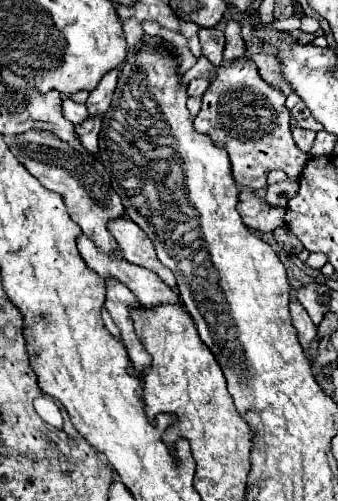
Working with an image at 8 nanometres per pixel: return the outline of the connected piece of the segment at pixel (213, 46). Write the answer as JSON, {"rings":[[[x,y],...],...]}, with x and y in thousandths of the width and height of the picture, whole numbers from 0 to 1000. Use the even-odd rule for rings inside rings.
{"rings":[[[595,56],[589,60],[589,80],[595,80],[595,96],[601,96],[601,112],[648,132],[660,124],[660,64],[648,56]]]}

